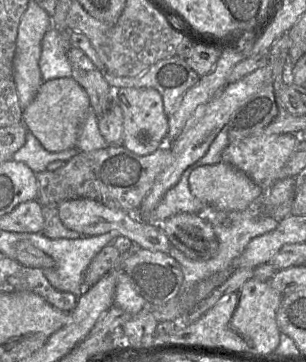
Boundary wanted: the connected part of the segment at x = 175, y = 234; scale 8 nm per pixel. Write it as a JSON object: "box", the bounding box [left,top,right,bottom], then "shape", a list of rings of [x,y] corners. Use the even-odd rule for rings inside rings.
{"box":[161,213,218,261],"shape":[[[177,213],[161,224],[171,245],[188,258],[203,261],[218,253],[218,240],[205,213]]]}

